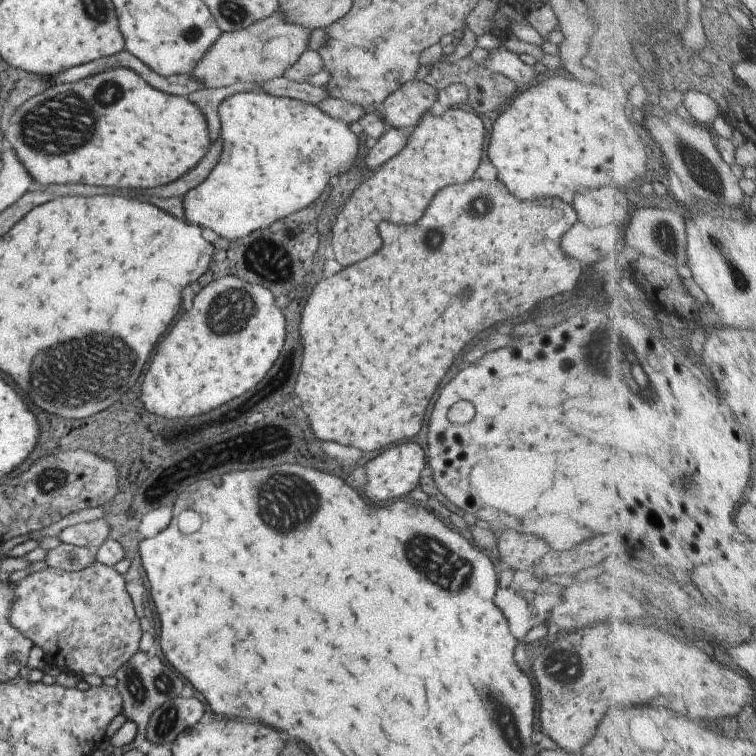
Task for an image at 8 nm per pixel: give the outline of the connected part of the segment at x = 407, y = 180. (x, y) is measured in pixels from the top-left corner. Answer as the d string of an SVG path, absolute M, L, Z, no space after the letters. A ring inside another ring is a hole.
M449 107L441 114L432 114L427 109L417 124L407 132L401 150L372 170L363 184L356 186L349 198L341 204L340 212L331 227L330 257L346 267L371 256L381 248L377 222L415 222L437 188L471 180L475 166L479 166L481 160L483 136L483 124L479 116L473 114L473 109Z

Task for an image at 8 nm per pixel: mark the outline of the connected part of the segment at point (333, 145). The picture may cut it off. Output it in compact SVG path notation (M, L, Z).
M257 90L241 91L224 98L217 107L217 114L222 144L219 156L209 174L181 198L185 220L213 230L219 238L243 238L253 230L261 230L275 220L309 206L327 186L331 176L353 166L357 136L349 131L349 125L323 114L315 105Z

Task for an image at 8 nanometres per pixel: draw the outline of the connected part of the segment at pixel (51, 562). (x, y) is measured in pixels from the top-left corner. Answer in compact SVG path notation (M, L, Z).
M62 543L47 551L47 558L44 562L49 567L64 571L78 571L91 566L96 561L94 554L88 548L76 547L67 543Z

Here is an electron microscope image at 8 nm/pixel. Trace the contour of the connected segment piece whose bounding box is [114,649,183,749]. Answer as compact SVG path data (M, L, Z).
M138 649L127 662L124 662L119 669L114 672L117 680L114 686L120 694L122 700L122 712L126 720L136 724L137 734L131 742L129 748L139 748L144 740L144 730L150 714L162 702L168 701L171 697L181 695L183 692L183 682L179 674L163 664L154 654L149 654Z

